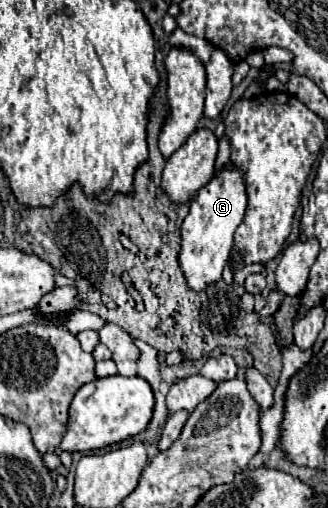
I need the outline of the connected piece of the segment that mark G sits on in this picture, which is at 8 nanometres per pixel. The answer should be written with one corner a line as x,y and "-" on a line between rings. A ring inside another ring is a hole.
227,162
191,200
191,210
181,224
181,254
179,264
185,272
187,284
193,290
203,290
205,286
221,280
223,268
227,264
229,252
233,248
233,234
243,222
247,208
245,178
243,170
233,162

